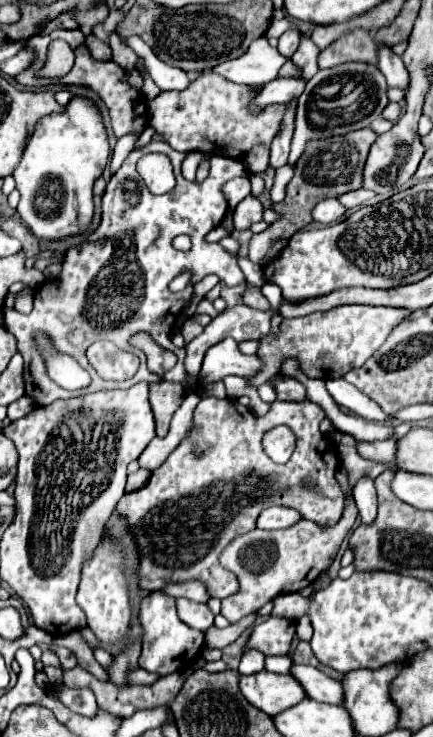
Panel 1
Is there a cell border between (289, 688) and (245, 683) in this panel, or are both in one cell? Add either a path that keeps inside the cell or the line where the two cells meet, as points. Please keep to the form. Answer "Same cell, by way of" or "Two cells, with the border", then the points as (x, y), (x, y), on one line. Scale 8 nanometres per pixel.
Same cell, by way of (258, 702)

